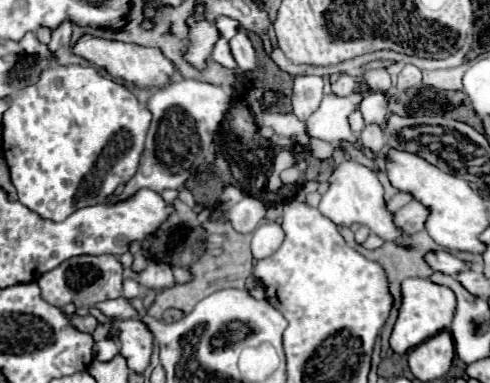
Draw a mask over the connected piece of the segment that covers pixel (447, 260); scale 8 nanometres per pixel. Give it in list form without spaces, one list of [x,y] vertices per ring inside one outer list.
[[[437,250],[437,252],[427,252],[425,254],[425,262],[433,268],[433,270],[439,270],[443,274],[459,274],[461,270],[465,270],[465,262],[459,260],[457,256],[445,252],[445,250]]]

